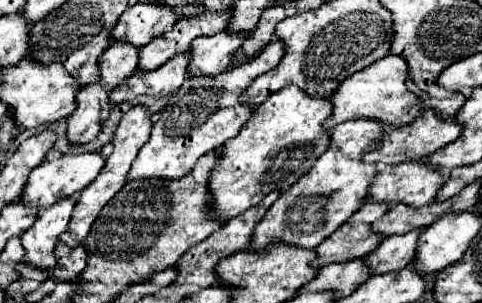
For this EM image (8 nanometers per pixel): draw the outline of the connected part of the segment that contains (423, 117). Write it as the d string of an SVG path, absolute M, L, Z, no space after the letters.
M424 109L416 117L416 121L412 121L412 125L404 125L404 127L384 125L384 135L382 135L382 141L380 141L378 149L372 151L372 153L366 153L364 161L370 161L370 163L382 161L382 163L394 165L394 163L402 163L402 161L408 161L408 159L432 155L438 149L446 147L448 143L456 141L460 133L462 133L462 123L458 123L456 119L450 119L450 117L440 117L434 109Z

